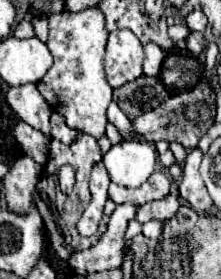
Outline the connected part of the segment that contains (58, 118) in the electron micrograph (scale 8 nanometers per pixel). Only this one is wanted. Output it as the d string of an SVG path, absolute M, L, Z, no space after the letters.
M58 111L52 113L52 117L50 117L50 137L52 137L52 139L58 139L58 141L62 141L64 145L70 145L70 143L78 141L80 135L82 135L82 131L72 129L72 127L66 125L64 115L60 115Z

